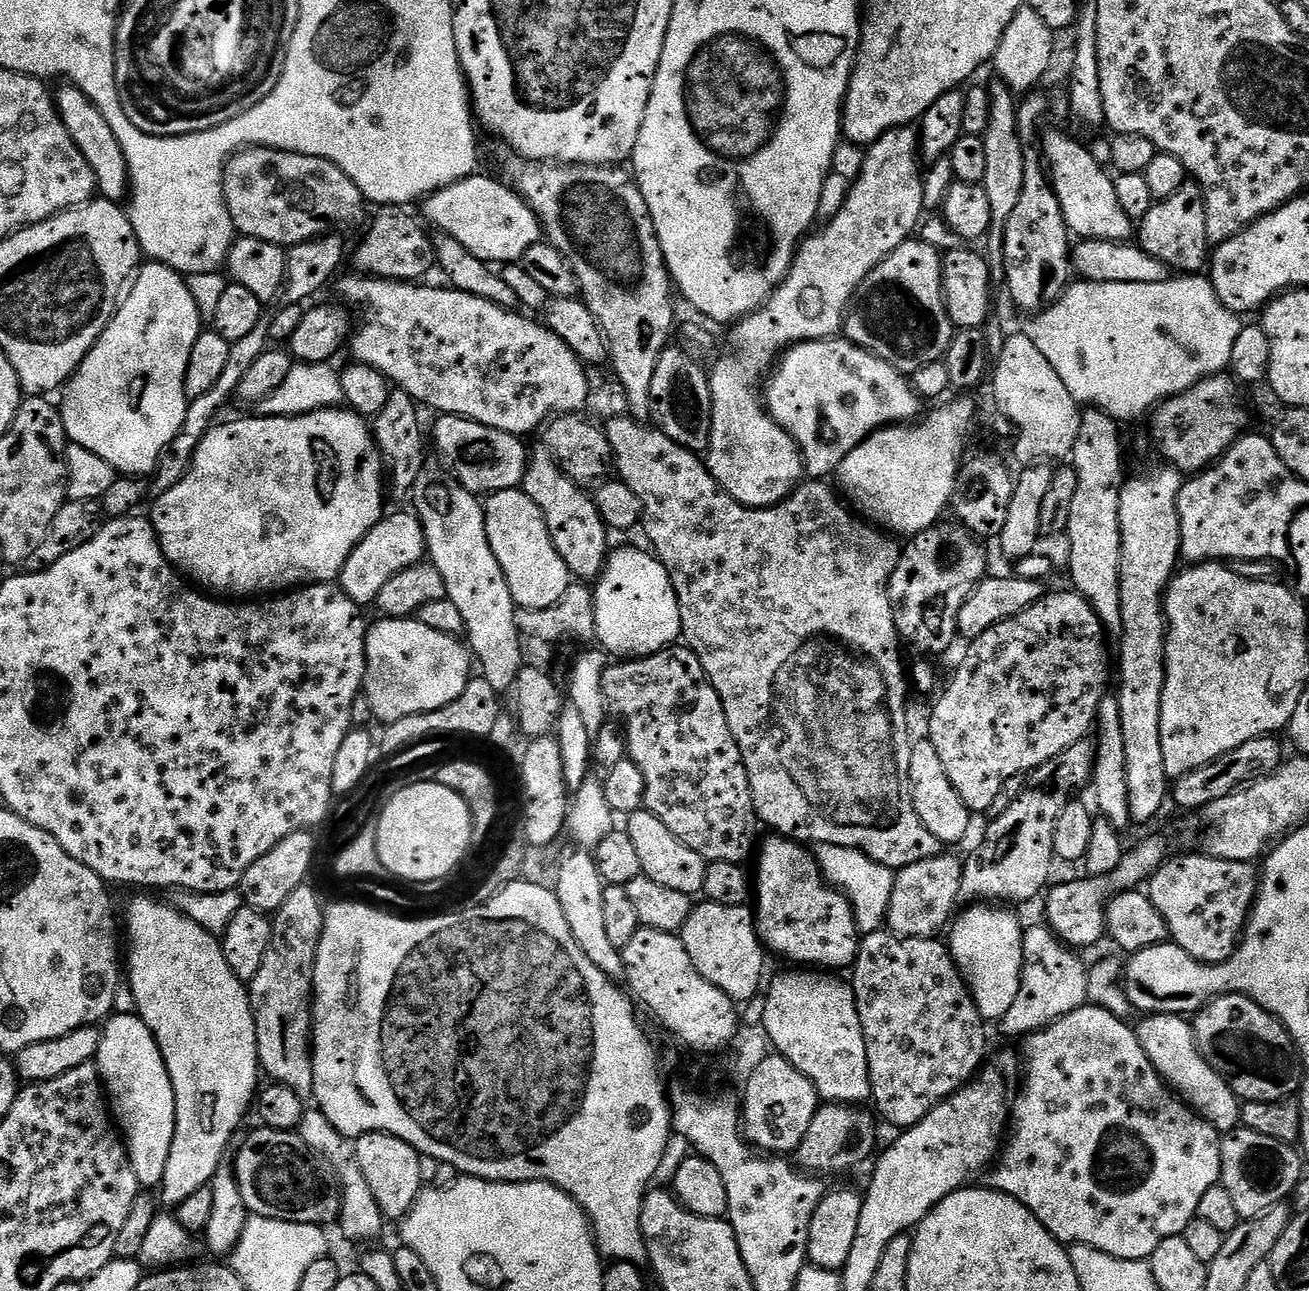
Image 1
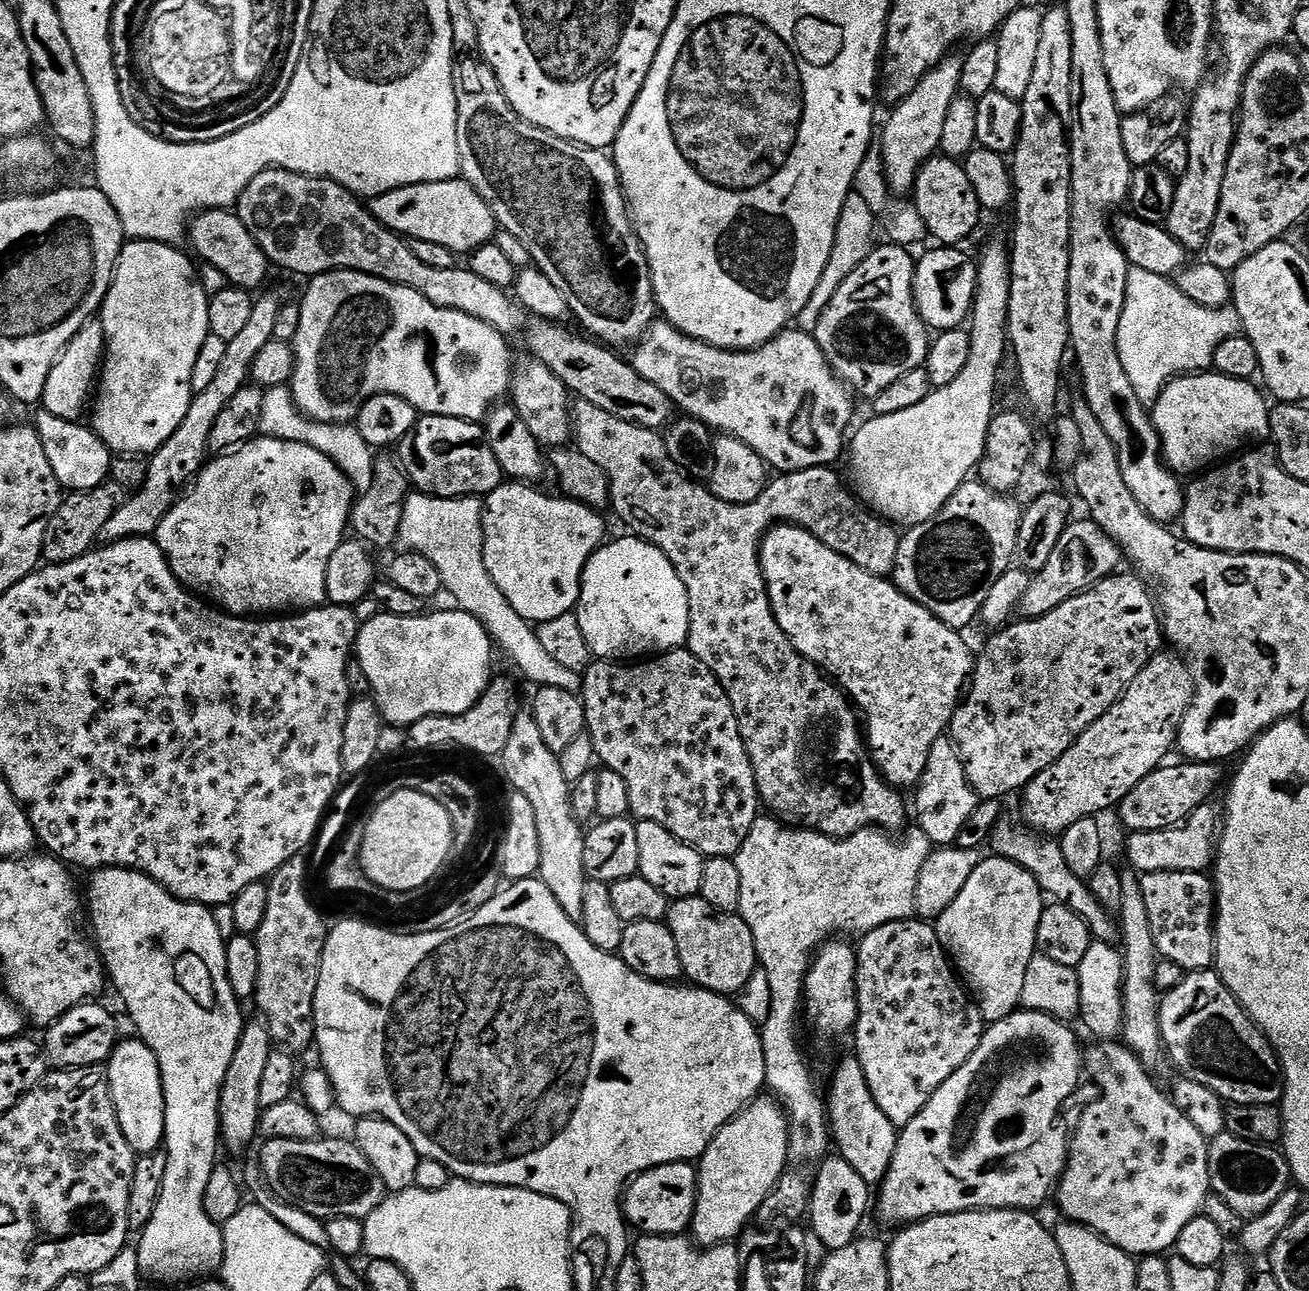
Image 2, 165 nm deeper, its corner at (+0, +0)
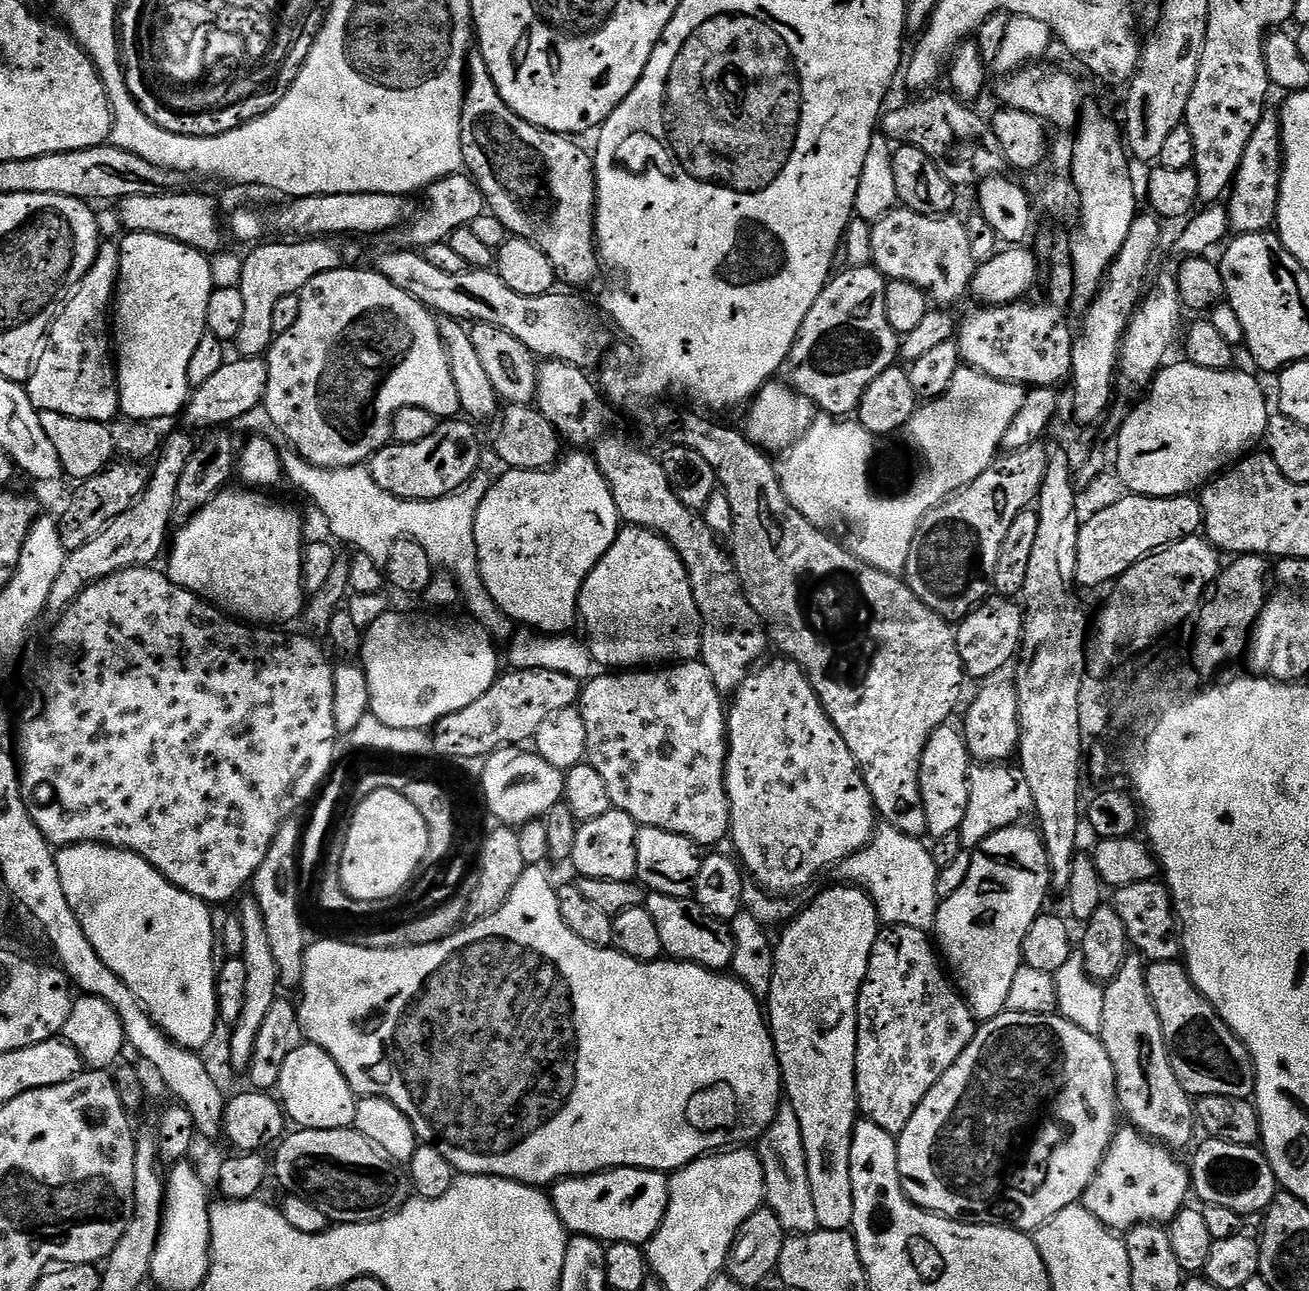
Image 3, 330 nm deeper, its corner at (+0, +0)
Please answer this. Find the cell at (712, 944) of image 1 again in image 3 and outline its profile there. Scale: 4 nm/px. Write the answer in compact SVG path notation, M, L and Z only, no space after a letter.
M648 892L646 907L650 918L654 918L654 926L658 926L658 938L662 938L665 957L713 970L731 969L735 946L731 927L725 921L706 914L694 898Z

